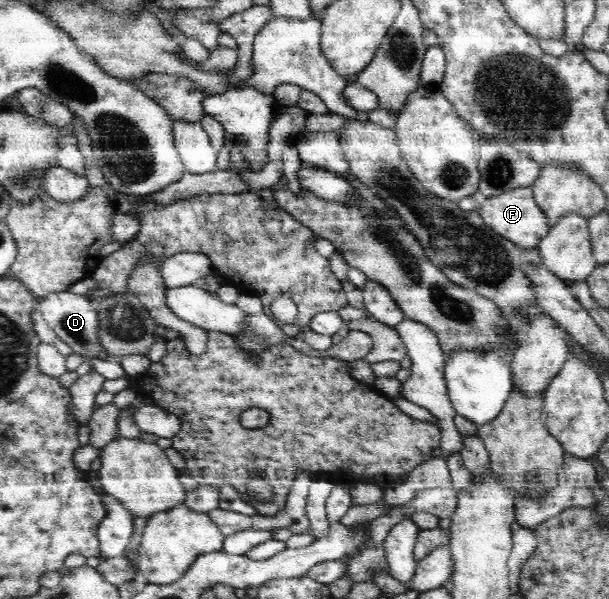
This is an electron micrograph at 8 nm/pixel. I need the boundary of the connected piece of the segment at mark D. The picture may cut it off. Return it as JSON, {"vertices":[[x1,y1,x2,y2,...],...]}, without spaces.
{"vertices":[[60,291,46,294,45,298,38,299,38,309,42,313,48,326,71,348,72,353,88,358,109,359,98,339,98,313,96,303,88,296,80,296,73,292]]}

